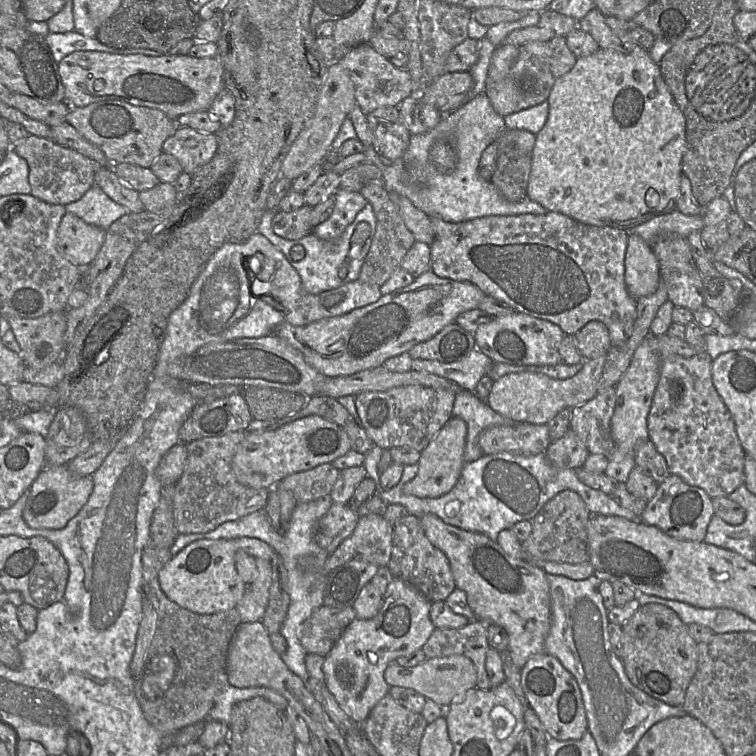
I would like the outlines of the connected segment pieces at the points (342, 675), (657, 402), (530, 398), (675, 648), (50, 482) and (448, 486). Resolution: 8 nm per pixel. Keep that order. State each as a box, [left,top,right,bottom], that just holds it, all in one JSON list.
[[324,578,436,724],[647,351,746,498],[486,355,605,424],[619,603,697,707],[23,465,94,529],[404,417,466,498]]

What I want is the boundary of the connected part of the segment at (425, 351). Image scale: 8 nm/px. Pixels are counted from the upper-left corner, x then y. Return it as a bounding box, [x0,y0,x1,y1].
[409,322,476,363]

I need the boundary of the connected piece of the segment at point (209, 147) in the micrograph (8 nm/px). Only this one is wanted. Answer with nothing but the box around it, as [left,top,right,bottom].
[163,126,217,175]

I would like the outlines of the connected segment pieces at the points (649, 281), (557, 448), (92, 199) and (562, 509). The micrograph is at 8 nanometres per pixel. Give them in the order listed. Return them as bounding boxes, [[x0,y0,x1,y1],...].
[[624,235,660,300],[545,429,589,469],[65,185,131,231],[521,490,592,564]]

